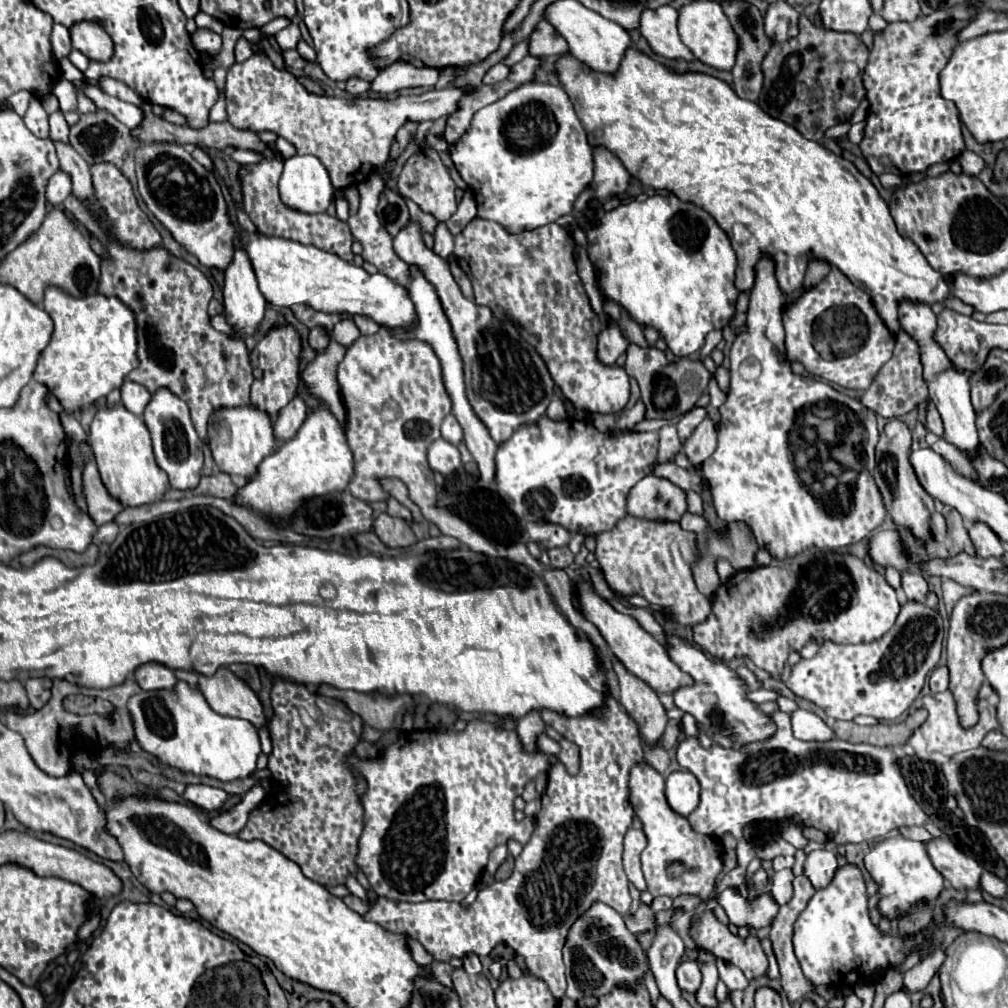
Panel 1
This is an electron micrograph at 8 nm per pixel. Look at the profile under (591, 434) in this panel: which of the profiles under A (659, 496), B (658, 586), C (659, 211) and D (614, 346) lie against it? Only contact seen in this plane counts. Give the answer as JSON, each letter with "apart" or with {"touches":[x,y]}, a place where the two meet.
{"A":{"touches":[632,488]},"B":{"touches":[612,527]},"C":"apart","D":"apart"}

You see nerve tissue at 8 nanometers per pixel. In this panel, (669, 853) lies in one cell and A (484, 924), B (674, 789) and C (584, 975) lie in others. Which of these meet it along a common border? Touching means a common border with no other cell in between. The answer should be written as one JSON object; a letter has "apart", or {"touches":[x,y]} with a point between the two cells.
{"A":{"touches":[628,788]},"B":{"touches":[668,802]},"C":"apart"}

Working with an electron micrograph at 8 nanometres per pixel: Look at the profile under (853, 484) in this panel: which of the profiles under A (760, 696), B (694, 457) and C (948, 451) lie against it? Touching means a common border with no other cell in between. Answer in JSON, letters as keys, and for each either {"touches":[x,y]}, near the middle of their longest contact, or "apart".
{"A":"apart","B":{"touches":[716,445]},"C":"apart"}

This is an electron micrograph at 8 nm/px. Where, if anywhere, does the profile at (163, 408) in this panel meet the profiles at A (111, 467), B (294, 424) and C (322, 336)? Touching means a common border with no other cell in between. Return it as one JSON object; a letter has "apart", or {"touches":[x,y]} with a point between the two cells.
{"A":{"touches":[154,454]},"B":"apart","C":"apart"}

